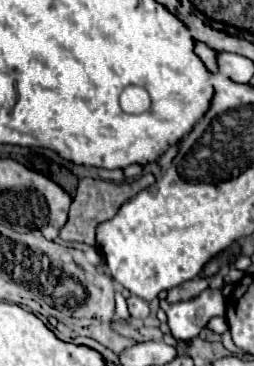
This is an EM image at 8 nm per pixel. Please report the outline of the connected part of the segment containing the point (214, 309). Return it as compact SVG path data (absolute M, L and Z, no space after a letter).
M206 289L192 301L182 303L162 303L162 309L168 315L168 327L176 339L194 339L206 327L208 319L224 315L224 297L222 289Z

